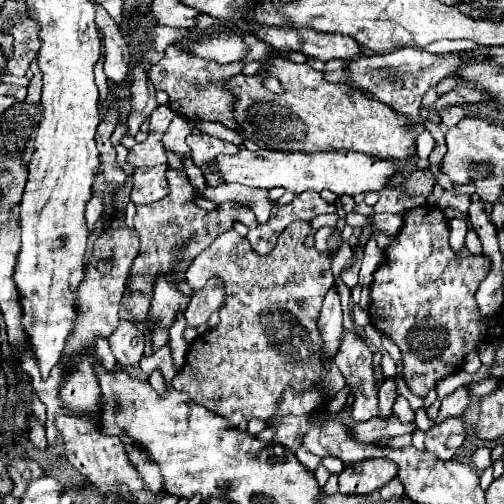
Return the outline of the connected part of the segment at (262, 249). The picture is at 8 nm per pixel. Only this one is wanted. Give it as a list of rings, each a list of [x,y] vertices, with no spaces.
[[[251,231],[251,235],[247,235],[247,239],[251,241],[251,247],[255,253],[259,255],[269,255],[269,251],[273,251],[273,247],[277,245],[279,235],[257,235],[257,231]]]

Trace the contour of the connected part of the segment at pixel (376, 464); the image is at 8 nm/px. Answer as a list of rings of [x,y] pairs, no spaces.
[[[387,459],[367,461],[361,465],[369,465],[369,469],[345,469],[339,475],[339,493],[369,495],[397,475],[397,467]]]

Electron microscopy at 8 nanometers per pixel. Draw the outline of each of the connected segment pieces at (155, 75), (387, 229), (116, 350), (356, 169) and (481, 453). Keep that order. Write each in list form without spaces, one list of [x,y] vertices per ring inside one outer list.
[[[245,35],[245,43],[249,43],[249,55],[245,55],[245,59],[237,61],[237,63],[215,63],[211,59],[201,59],[193,53],[187,53],[181,49],[179,43],[171,43],[165,49],[165,57],[151,67],[149,71],[149,79],[155,85],[155,89],[163,89],[169,93],[169,107],[179,113],[185,115],[187,119],[193,121],[211,121],[211,123],[223,123],[227,129],[237,129],[237,121],[233,119],[233,95],[227,93],[221,83],[225,83],[229,77],[237,75],[243,71],[243,65],[249,61],[261,61],[265,59],[273,49],[259,41],[253,35]]]
[[[383,213],[375,216],[373,222],[381,232],[389,236],[396,236],[399,233],[403,220],[397,214]]]
[[[121,321],[119,327],[113,331],[113,335],[109,337],[111,343],[111,351],[117,359],[117,363],[121,367],[129,367],[129,365],[137,365],[143,357],[143,339],[137,339],[137,343],[133,345],[133,339],[139,335],[139,329],[129,323],[129,321]]]
[[[239,149],[235,155],[217,157],[219,175],[225,183],[241,183],[259,189],[281,187],[289,193],[303,193],[305,189],[323,191],[329,189],[335,195],[357,195],[365,191],[381,191],[389,185],[391,177],[399,173],[399,165],[393,159],[377,159],[363,153],[337,153],[337,151],[317,151],[317,153],[287,153],[273,149],[247,151]]]
[[[479,447],[479,449],[471,455],[471,465],[473,465],[477,471],[485,471],[487,467],[491,467],[491,449]]]

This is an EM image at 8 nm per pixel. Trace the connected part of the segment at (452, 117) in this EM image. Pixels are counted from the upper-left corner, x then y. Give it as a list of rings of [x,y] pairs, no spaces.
[[[445,107],[441,111],[441,119],[445,127],[455,127],[465,117],[465,111],[461,107]]]

